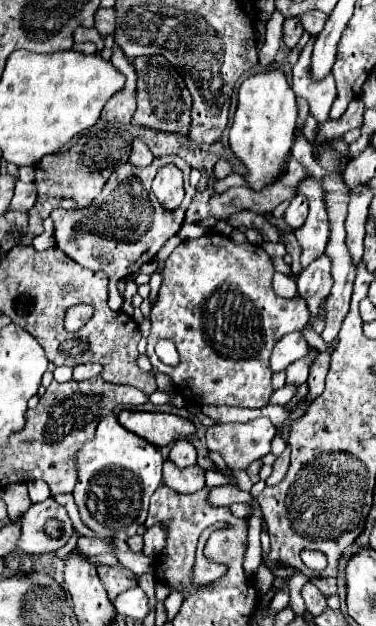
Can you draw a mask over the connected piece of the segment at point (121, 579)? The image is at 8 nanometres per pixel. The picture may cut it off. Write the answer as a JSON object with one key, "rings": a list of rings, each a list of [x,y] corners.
{"rings":[[[116,564],[116,566],[98,566],[98,576],[102,580],[102,584],[108,590],[110,600],[114,600],[118,594],[138,586],[136,584],[136,574],[130,572],[128,568]]]}

